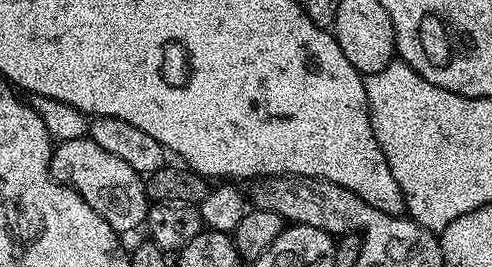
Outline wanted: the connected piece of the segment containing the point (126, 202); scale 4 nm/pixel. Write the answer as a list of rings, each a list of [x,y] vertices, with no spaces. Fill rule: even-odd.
[[[90,136],[58,142],[51,155],[51,175],[60,185],[75,189],[117,234],[131,233],[146,222],[149,202],[144,178],[105,147],[97,147]]]

